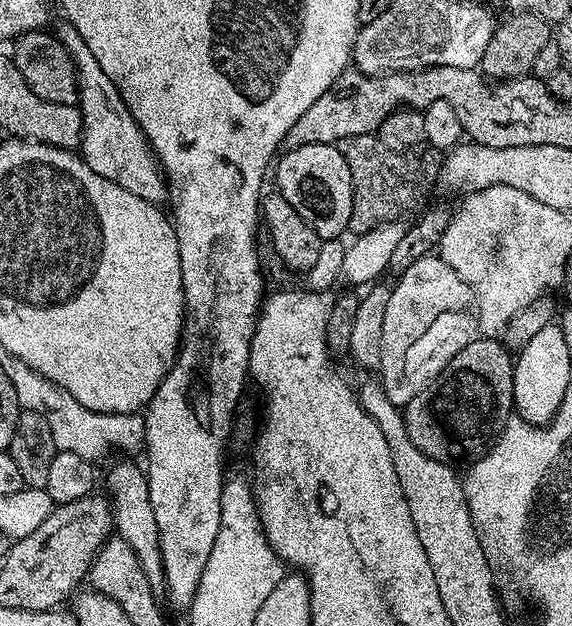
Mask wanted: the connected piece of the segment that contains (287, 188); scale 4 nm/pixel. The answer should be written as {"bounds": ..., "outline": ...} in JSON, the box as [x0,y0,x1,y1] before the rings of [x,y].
{"bounds":[275,144,353,238],"outline":[[[336,144],[304,145],[282,152],[275,165],[275,173],[276,169],[276,192],[281,193],[283,199],[287,199],[287,203],[291,203],[291,207],[295,207],[295,211],[299,211],[299,215],[303,215],[303,219],[307,219],[307,223],[311,223],[311,227],[315,227],[315,231],[321,238],[337,237],[341,232],[349,229],[349,220],[353,210],[353,180],[351,171],[347,167],[343,155],[337,150]]]}

